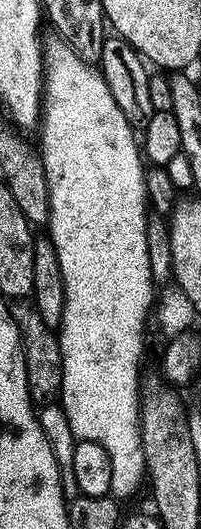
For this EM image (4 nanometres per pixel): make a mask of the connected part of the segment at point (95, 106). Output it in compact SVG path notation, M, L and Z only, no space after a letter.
M59 37L46 42L43 47L43 122L40 124L41 148L39 154L41 164L45 167L45 176L49 186L49 222L48 238L51 240L59 265L63 269L63 285L65 286L65 304L59 328L59 342L63 357L63 381L59 392L59 404L65 410L67 421L70 422L71 433L75 439L95 441L107 449L107 457L111 457L111 492L118 500L124 501L133 494L146 476L145 454L141 444L139 424L139 399L137 403L137 374L141 371L141 333L145 329L145 318L155 303L155 284L151 277L151 269L147 265L147 200L145 198L145 172L143 151L139 139L133 136L134 124L123 117L123 109L115 105L115 97L111 97L111 89L107 89L107 81L101 76L100 70L84 63L68 45Z

